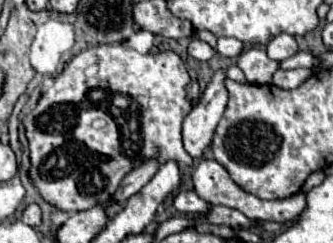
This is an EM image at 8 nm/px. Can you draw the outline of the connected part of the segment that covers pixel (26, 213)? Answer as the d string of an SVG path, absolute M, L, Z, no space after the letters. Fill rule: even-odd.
M30 203L24 211L22 211L22 221L30 227L38 227L40 221L42 221L42 215L40 215L40 207L36 203Z

